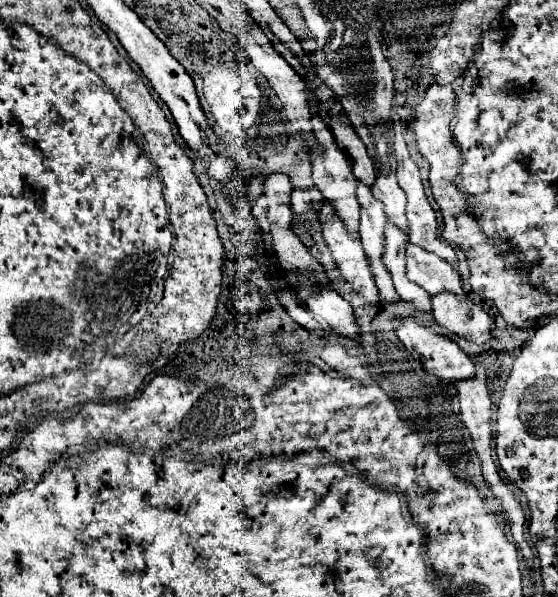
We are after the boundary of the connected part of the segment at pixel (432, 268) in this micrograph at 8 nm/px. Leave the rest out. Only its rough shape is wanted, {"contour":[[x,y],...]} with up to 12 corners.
{"contour":[[408,245],[408,279],[430,295],[466,299],[458,271]]}

